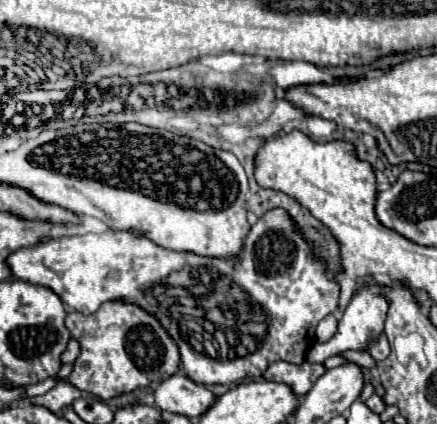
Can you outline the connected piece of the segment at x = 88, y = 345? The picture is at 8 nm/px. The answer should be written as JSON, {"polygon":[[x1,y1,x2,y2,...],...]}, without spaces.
{"polygon":[[124,299,106,301,94,315,82,315,78,311,68,313,66,327,72,335,72,339,76,339,80,343,80,355,74,361,74,369,68,377,68,383,80,391,86,391,86,393,92,393,92,395,104,399,104,401,130,393,136,387,156,385,180,371,180,351,178,351,176,341,168,335,168,331,162,327,158,317,154,313,148,313,140,305,128,303]]}

